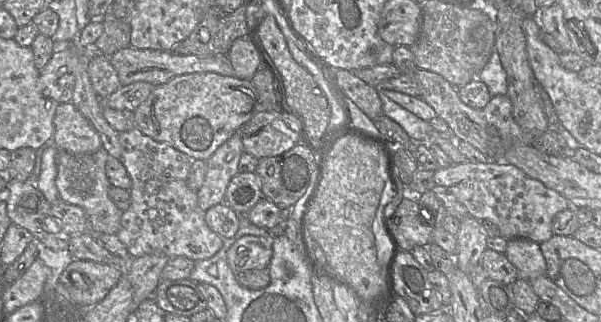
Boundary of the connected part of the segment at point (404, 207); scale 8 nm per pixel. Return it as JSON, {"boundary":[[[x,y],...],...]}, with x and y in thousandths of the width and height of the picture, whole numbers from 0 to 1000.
{"boundary":[[[676,609],[662,637],[656,665],[642,683],[646,717],[662,776],[684,783],[692,767],[719,755],[720,705],[704,699],[697,683],[697,637],[692,609]]]}

